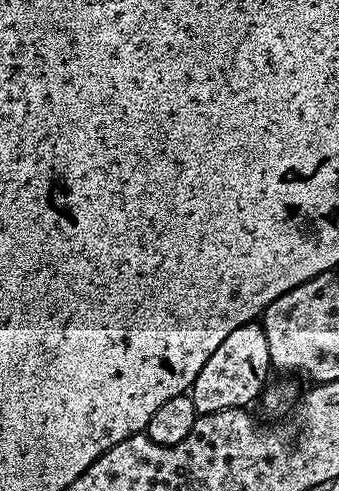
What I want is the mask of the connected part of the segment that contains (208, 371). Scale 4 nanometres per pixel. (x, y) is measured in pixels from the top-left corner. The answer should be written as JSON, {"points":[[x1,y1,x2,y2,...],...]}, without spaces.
{"points":[[254,322,239,326,239,330,231,330,227,338,219,342,219,350,215,350,211,358,207,358,203,370,199,370,195,378,191,389,195,410,204,414,232,408,248,409,249,403,264,393,270,379,269,372,271,373,271,365,264,327]]}

